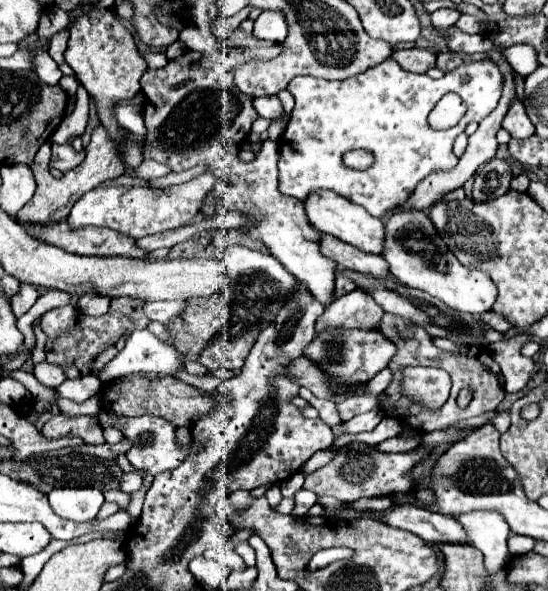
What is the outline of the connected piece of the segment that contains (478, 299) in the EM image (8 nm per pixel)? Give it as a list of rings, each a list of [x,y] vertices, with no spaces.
[[[397,210],[385,218],[387,230],[387,250],[383,258],[391,266],[391,274],[405,286],[423,290],[443,302],[449,302],[455,310],[465,310],[469,314],[489,312],[497,300],[497,286],[493,280],[481,272],[465,268],[453,252],[445,246],[443,238],[433,230],[429,216],[415,210]]]

